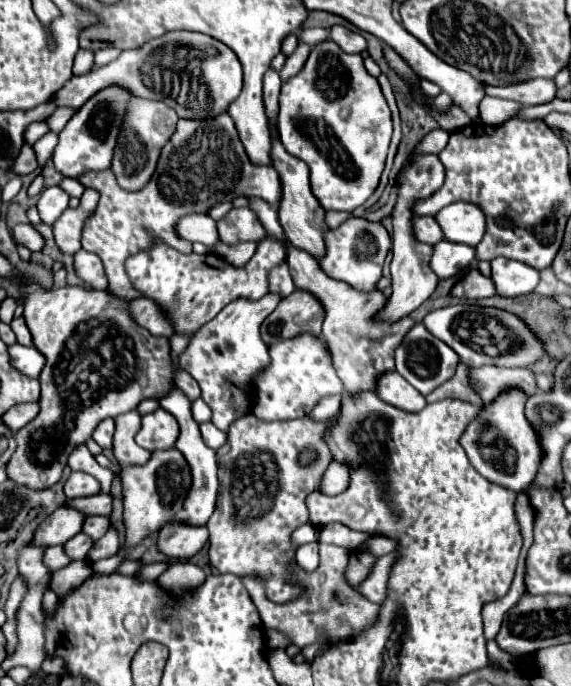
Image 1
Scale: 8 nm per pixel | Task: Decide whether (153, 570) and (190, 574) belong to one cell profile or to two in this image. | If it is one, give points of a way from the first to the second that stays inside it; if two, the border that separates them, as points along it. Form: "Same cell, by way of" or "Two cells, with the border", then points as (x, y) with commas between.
Two cells, with the border (158, 580), (158, 578), (172, 565), (172, 561)

